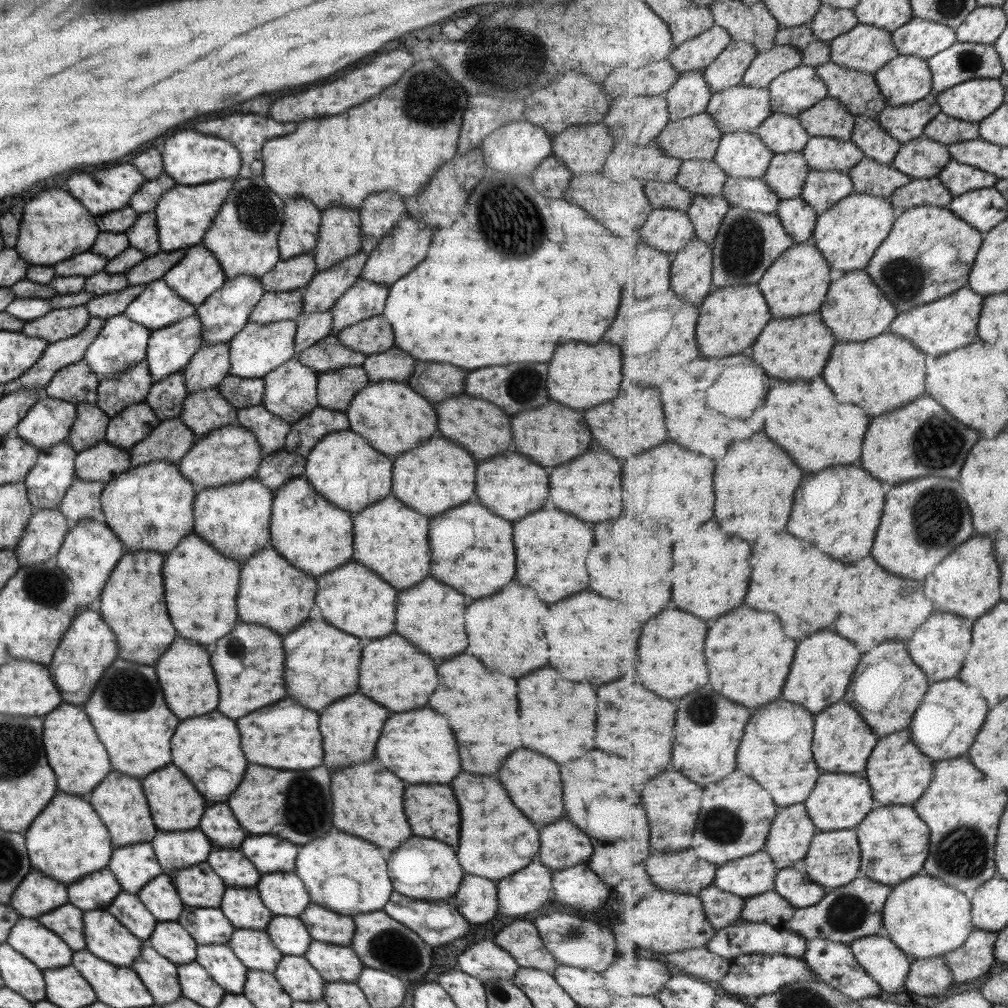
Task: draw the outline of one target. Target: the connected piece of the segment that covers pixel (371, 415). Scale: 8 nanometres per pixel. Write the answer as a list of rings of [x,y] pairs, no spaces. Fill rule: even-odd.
[[[380,380],[369,383],[351,399],[345,415],[349,430],[363,438],[372,449],[387,452],[385,456],[389,458],[395,458],[395,452],[413,450],[435,432],[435,412],[431,404],[405,382]]]

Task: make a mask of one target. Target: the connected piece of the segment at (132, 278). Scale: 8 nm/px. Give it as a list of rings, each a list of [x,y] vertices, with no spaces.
[[[183,247],[171,252],[161,250],[151,256],[144,257],[141,262],[125,272],[128,285],[146,285],[153,280],[159,280],[167,270],[175,266],[183,258],[187,249],[187,247]]]

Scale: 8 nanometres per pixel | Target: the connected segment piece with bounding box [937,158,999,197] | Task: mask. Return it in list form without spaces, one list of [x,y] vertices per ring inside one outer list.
[[[953,158],[937,178],[950,189],[954,197],[979,188],[995,187],[999,180],[995,175],[979,170],[977,166],[969,166]]]

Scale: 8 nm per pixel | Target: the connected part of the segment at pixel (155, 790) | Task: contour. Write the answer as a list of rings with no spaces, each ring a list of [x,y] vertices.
[[[171,763],[159,770],[140,779],[142,791],[147,798],[147,806],[151,815],[151,820],[156,830],[161,832],[179,832],[180,830],[193,830],[198,828],[198,824],[206,809],[207,802],[195,787],[185,778],[181,778],[181,772]]]

